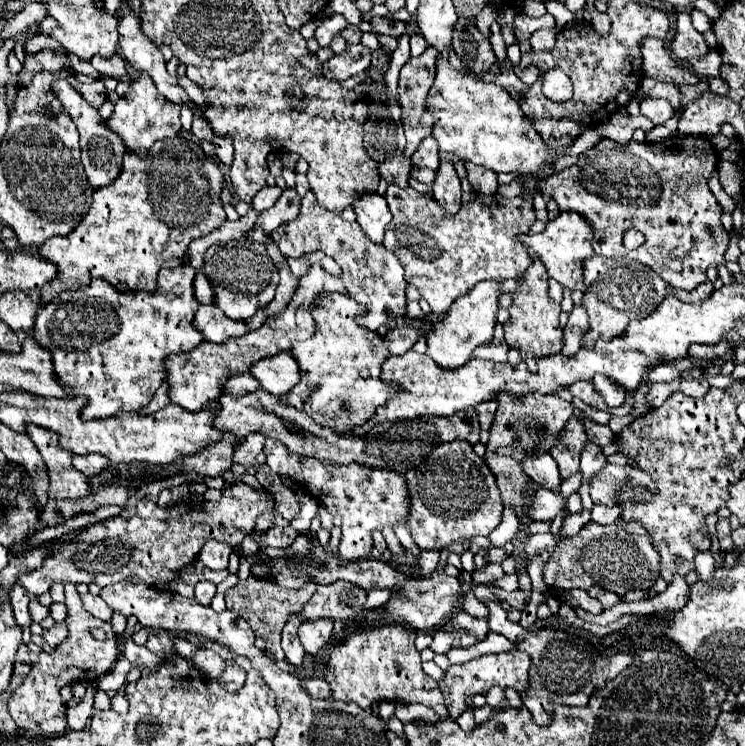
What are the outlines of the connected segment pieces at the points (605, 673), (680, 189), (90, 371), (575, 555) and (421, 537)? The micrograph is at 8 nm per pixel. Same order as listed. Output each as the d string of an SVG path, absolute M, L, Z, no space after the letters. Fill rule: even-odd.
M485 602L489 616L489 628L507 636L511 642L517 644L519 650L525 650L533 664L529 670L529 688L521 694L525 708L531 712L535 724L549 726L553 718L553 710L557 704L563 706L587 706L591 694L597 688L603 688L609 680L613 680L621 670L625 670L633 656L629 652L617 652L613 656L601 656L597 650L589 650L591 646L583 644L575 632L563 630L549 630L549 628L535 628L525 630L521 624L513 624L507 620L507 612L499 602Z
M699 138L697 142L705 142L705 152L703 148L701 154L689 152L687 148L679 150L675 146L667 146L667 142L639 144L631 140L629 144L621 146L613 140L601 140L597 146L583 152L575 166L565 168L545 180L535 178L525 182L523 198L533 200L535 190L538 190L545 199L553 199L559 204L559 212L577 212L583 218L587 218L589 226L593 228L595 254L601 254L605 258L637 260L641 264L647 264L651 270L655 270L671 286L693 290L695 286L707 280L705 270L709 266L725 264L723 254L729 244L729 234L721 224L721 204L707 186L709 174L717 170L719 154L711 148L711 142L707 138ZM627 228L637 228L645 234L645 244L639 246L637 250L627 250L623 246L623 230Z
M189 264L177 266L173 270L161 270L157 282L163 282L163 292L157 290L155 294L147 294L147 292L117 292L113 286L109 286L109 282L101 280L101 278L93 278L89 286L79 288L79 290L67 290L61 292L61 296L57 300L53 300L51 304L43 306L35 318L35 330L33 330L33 338L43 344L43 348L47 348L51 352L51 362L55 366L55 376L59 376L59 384L71 388L71 390L85 390L85 398L87 404L81 410L81 418L83 420L93 420L93 418L107 418L107 416L115 416L121 412L139 412L143 406L147 406L155 394L155 390L161 386L163 378L165 378L165 368L163 368L163 358L167 358L169 354L179 354L179 352L189 352L193 350L197 344L203 342L203 336L193 328L193 316L195 310L199 308L199 302L193 296L193 276L195 270Z
M589 522L579 534L561 540L543 568L543 582L547 588L567 592L571 588L585 590L597 584L621 596L629 590L647 590L659 576L659 552L651 544L647 532L635 522L621 524L619 528L621 530L615 530L615 524L601 526Z
M465 440L437 446L419 466L407 474L411 495L409 532L421 550L447 546L459 538L489 536L503 518L503 500L489 466L471 450Z

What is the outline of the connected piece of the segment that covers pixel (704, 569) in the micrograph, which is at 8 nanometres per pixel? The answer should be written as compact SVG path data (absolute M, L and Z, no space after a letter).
M707 552L707 556L699 556L699 558L697 558L697 570L695 570L695 574L697 574L697 578L699 578L701 582L711 578L711 574L713 574L713 570L715 570L713 564L715 564L715 560L713 560L711 552Z

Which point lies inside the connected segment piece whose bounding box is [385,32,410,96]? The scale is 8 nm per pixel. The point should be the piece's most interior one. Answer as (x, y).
(401, 55)

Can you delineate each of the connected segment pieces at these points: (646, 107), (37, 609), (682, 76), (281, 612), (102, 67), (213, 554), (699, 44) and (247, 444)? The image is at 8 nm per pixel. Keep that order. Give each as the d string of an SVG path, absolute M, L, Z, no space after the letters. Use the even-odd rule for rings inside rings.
M645 98L641 100L641 114L649 118L655 126L665 124L673 116L673 106L667 100L657 100L657 98Z
M31 600L29 602L29 614L31 614L31 620L33 622L41 622L43 618L49 616L49 608L47 606L41 606L37 600Z
M643 38L643 74L667 84L697 84L697 76L689 70L683 70L663 48L659 38Z
M249 578L245 582L239 582L237 586L233 586L231 590L227 590L225 594L225 602L227 602L227 610L235 610L239 612L253 628L255 636L261 636L267 640L267 652L275 658L275 660L283 660L285 654L281 650L281 630L287 622L287 618L295 612L301 610L301 606L311 598L316 592L316 584L306 582L297 590L281 588L275 582L269 580L255 580Z
M113 54L111 58L103 58L103 56L93 56L91 58L93 68L101 74L101 76L113 76L113 78L127 78L127 68L125 68L125 60L119 54Z
M207 540L199 552L199 560L211 570L225 570L229 564L231 552L233 548L229 544L219 540Z
M687 12L677 14L677 22L675 22L675 36L669 44L671 52L679 58L679 60L689 60L689 58L701 58L709 52L703 34L699 34L693 26L691 26L691 18Z
M249 434L249 436L245 436L235 446L233 464L241 464L245 468L257 468L257 466L265 464L263 444L265 444L265 436L263 434Z

